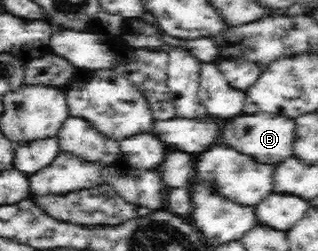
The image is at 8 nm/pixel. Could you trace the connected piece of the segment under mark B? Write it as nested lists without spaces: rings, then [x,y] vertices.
[[[257,112],[251,116],[231,117],[231,120],[223,126],[221,140],[223,144],[239,150],[247,156],[256,158],[259,162],[265,164],[277,165],[283,159],[294,156],[294,142],[296,139],[295,119],[288,116],[271,116],[269,112]]]

